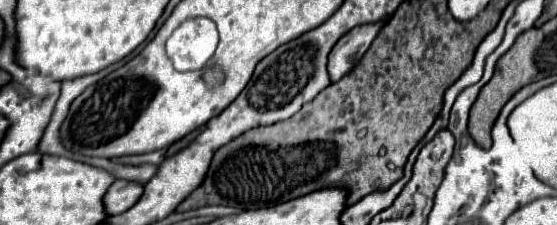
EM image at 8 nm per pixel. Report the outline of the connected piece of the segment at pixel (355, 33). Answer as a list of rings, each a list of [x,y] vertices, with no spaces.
[[[383,20],[371,22],[371,24],[361,24],[359,28],[353,28],[345,36],[339,38],[339,42],[329,52],[327,72],[329,72],[331,82],[339,82],[355,66],[355,62],[371,46],[371,42],[377,38],[377,34],[381,32],[383,26],[385,26]]]

